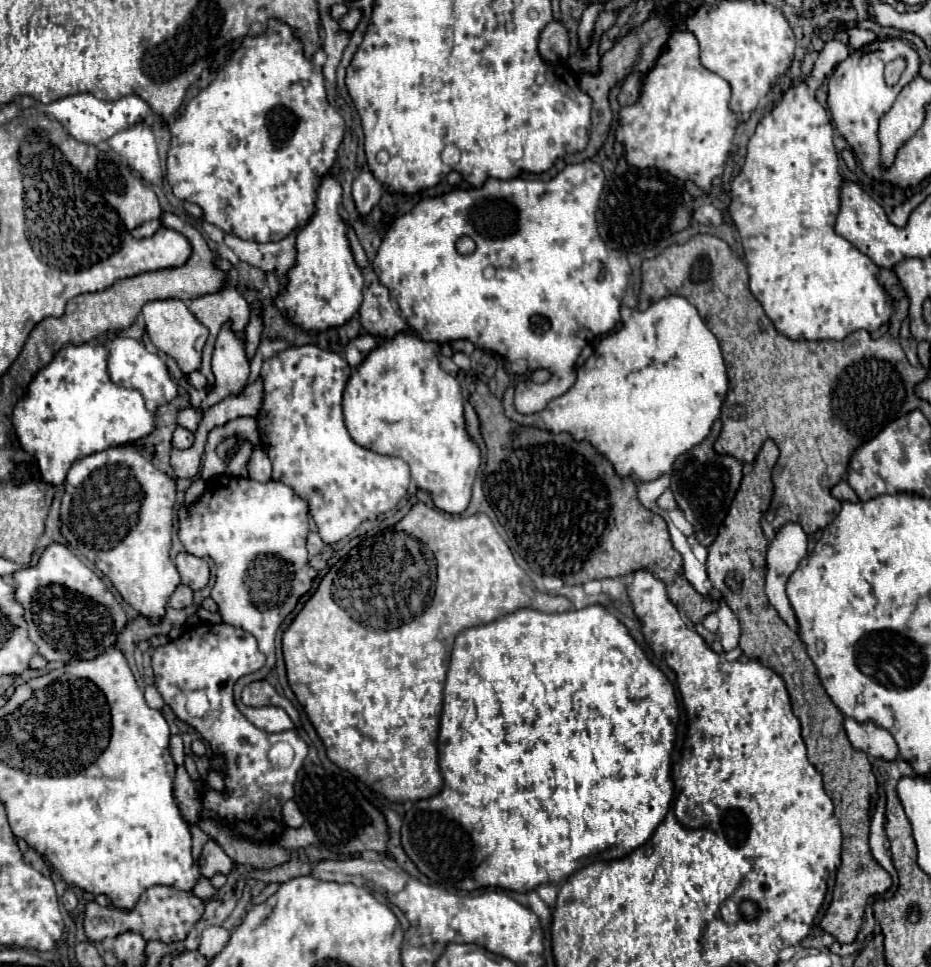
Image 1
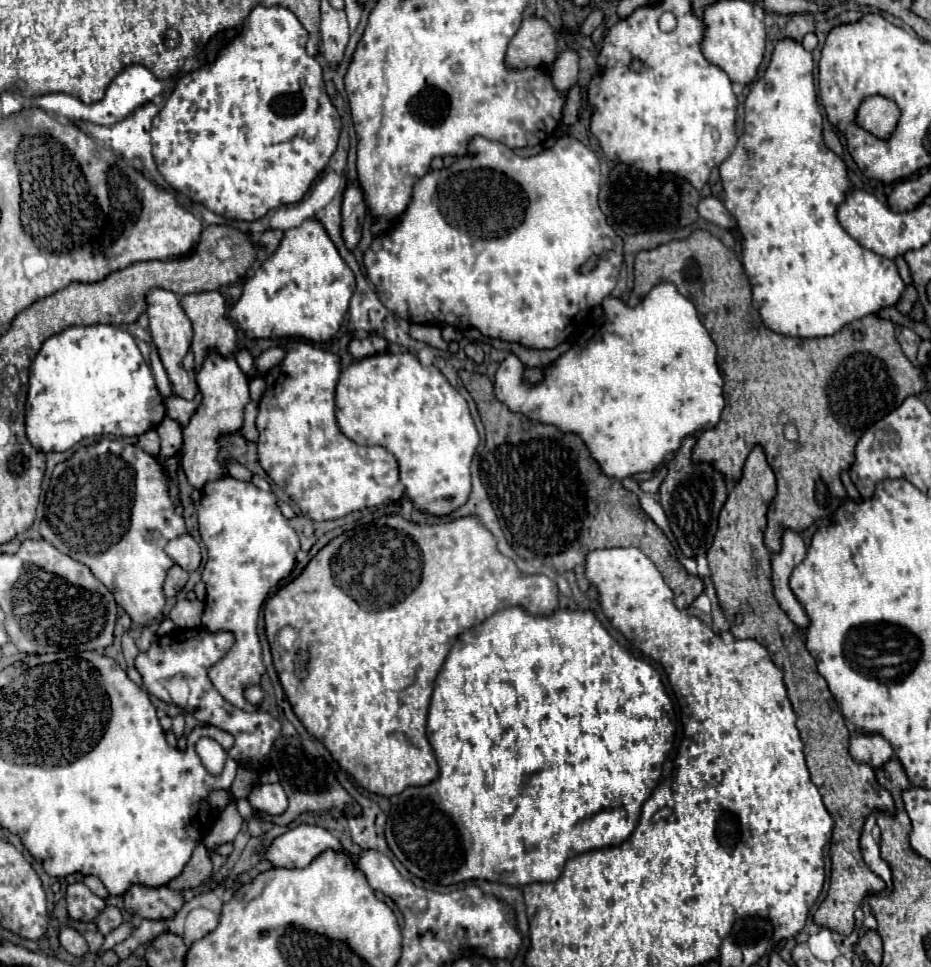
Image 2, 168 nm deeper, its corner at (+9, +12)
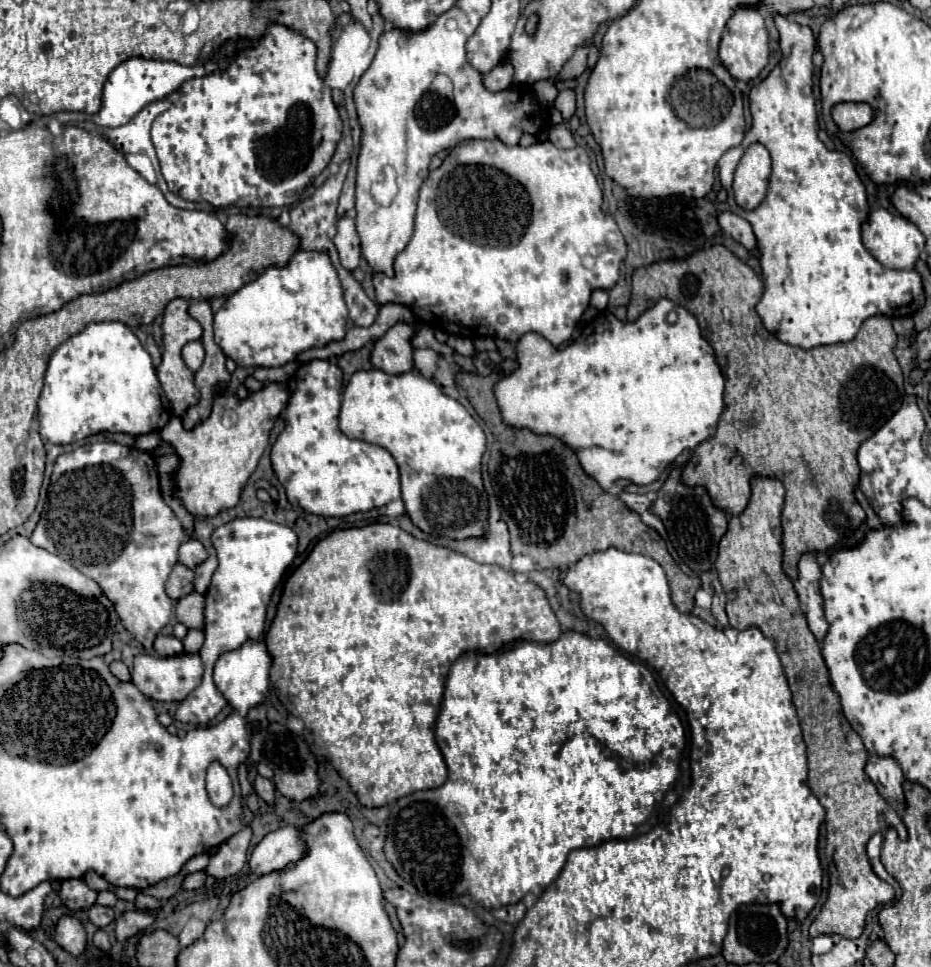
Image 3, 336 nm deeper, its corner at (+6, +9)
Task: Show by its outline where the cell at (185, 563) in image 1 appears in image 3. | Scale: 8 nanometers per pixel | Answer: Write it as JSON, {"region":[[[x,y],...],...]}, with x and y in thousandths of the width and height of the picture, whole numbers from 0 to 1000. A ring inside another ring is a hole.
{"region":[[[203,557],[192,566],[192,582],[197,582],[203,588],[209,588],[220,578],[222,578],[222,570],[220,570],[218,562],[212,557]]]}

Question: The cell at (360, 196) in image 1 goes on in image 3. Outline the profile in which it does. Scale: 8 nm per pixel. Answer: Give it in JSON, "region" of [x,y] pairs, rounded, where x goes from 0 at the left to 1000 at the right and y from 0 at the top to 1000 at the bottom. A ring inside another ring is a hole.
{"region":[[[368,224],[362,231],[362,245],[358,247],[362,262],[364,262],[364,270],[373,280],[379,280],[386,270],[388,270],[388,257],[386,257],[386,245],[383,245],[383,237],[381,237],[381,229],[377,224]]]}

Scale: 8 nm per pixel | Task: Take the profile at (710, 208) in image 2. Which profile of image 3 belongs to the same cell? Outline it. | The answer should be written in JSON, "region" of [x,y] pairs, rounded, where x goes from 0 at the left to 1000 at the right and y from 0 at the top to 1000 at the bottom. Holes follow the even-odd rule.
{"region":[[[779,218],[779,220],[772,220],[772,233],[774,233],[777,241],[785,243],[785,245],[787,245],[789,249],[794,249],[800,257],[809,260],[809,257],[813,255],[813,247],[811,247],[811,243],[809,243],[809,237],[807,237],[807,233],[805,233],[798,224]]]}

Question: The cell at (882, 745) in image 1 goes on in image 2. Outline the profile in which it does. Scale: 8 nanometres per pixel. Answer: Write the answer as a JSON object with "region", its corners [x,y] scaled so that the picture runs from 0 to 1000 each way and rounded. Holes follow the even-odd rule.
{"region":[[[917,759],[913,763],[913,780],[922,788],[930,788],[939,794],[954,788],[960,780],[956,767],[947,759]]]}

